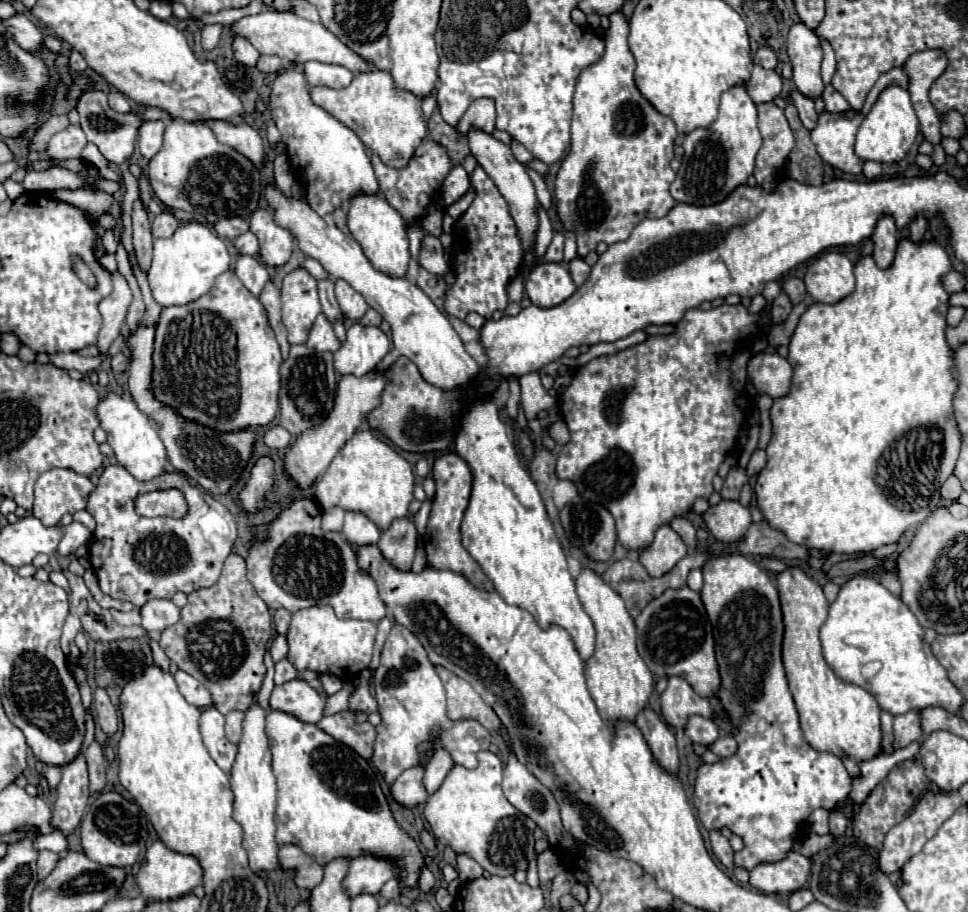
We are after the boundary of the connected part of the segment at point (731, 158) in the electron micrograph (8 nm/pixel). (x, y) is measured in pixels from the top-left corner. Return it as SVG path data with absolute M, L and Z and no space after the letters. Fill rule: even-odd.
M737 84L737 86L729 88L727 92L723 92L721 106L719 106L719 118L709 128L697 128L685 136L685 140L683 140L685 156L683 156L681 168L677 172L677 178L671 184L671 196L677 202L687 202L687 204L695 204L695 206L707 206L707 204L717 204L719 200L725 200L725 196L733 188L747 182L749 174L753 172L755 154L759 152L759 148L761 148L761 134L757 128L757 106L751 100L745 84Z

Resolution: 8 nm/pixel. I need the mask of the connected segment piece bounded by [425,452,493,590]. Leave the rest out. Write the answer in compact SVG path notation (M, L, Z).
M447 452L447 454L439 456L433 464L433 480L437 484L437 490L435 490L431 516L429 516L429 522L427 522L427 534L425 534L427 562L433 568L453 570L453 572L459 572L459 574L467 576L467 580L471 580L471 584L475 584L477 588L493 590L493 584L487 578L487 574L481 570L481 566L461 546L459 526L461 526L463 512L465 512L467 502L469 502L469 492L471 492L471 470L469 470L467 462L461 460L455 452Z

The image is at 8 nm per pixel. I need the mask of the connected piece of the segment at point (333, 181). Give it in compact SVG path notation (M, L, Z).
M291 64L277 74L271 84L269 106L273 120L283 136L291 166L303 166L299 172L301 184L305 184L307 200L319 216L333 212L355 194L379 192L379 184L373 174L371 160L365 152L365 144L343 122L339 122L321 106L313 104L305 72L299 70L297 64Z

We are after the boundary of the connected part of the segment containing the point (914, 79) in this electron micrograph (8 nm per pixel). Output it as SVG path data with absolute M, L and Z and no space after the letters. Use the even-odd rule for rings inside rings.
M933 48L933 50L911 54L907 64L903 66L903 70L911 76L909 94L911 94L913 108L919 116L921 132L931 144L941 142L941 132L939 132L939 114L929 100L929 88L945 72L947 64L949 60L945 52L939 48Z

